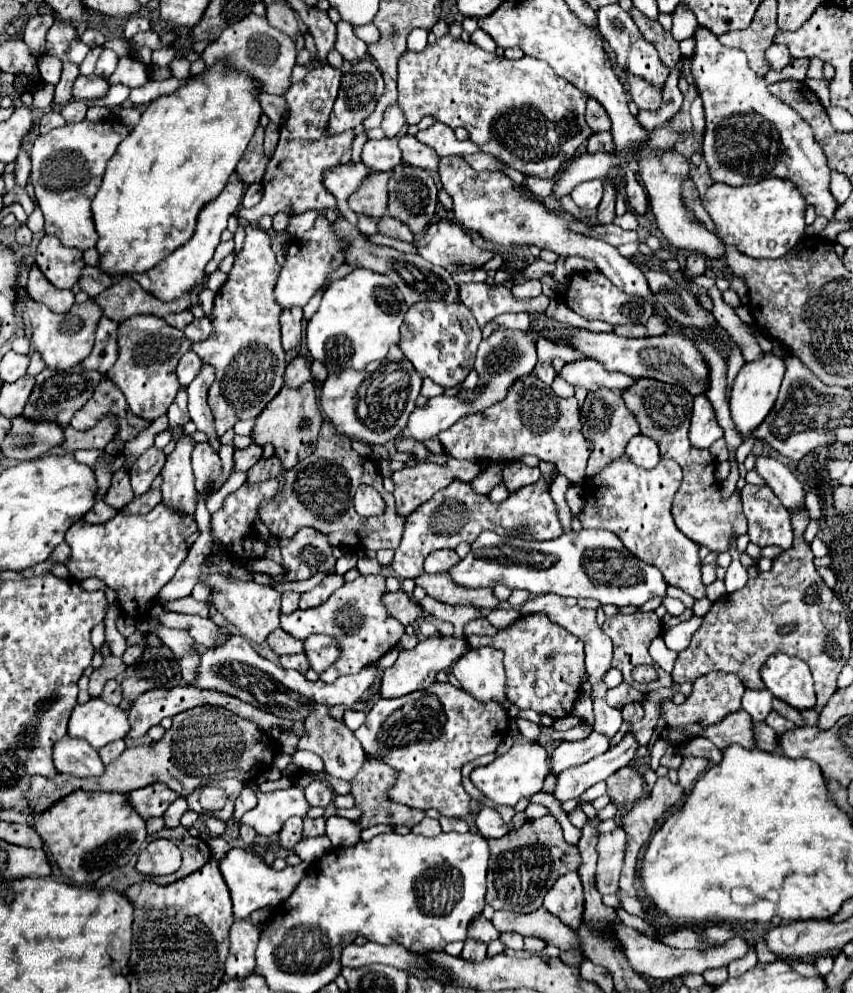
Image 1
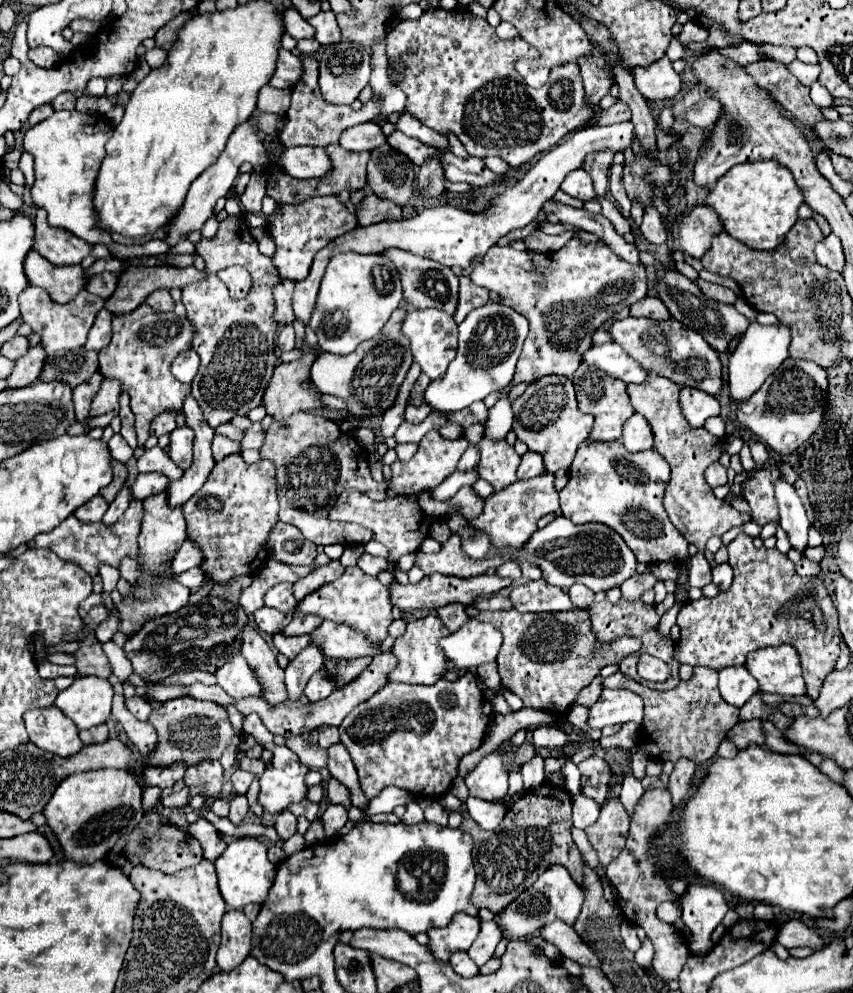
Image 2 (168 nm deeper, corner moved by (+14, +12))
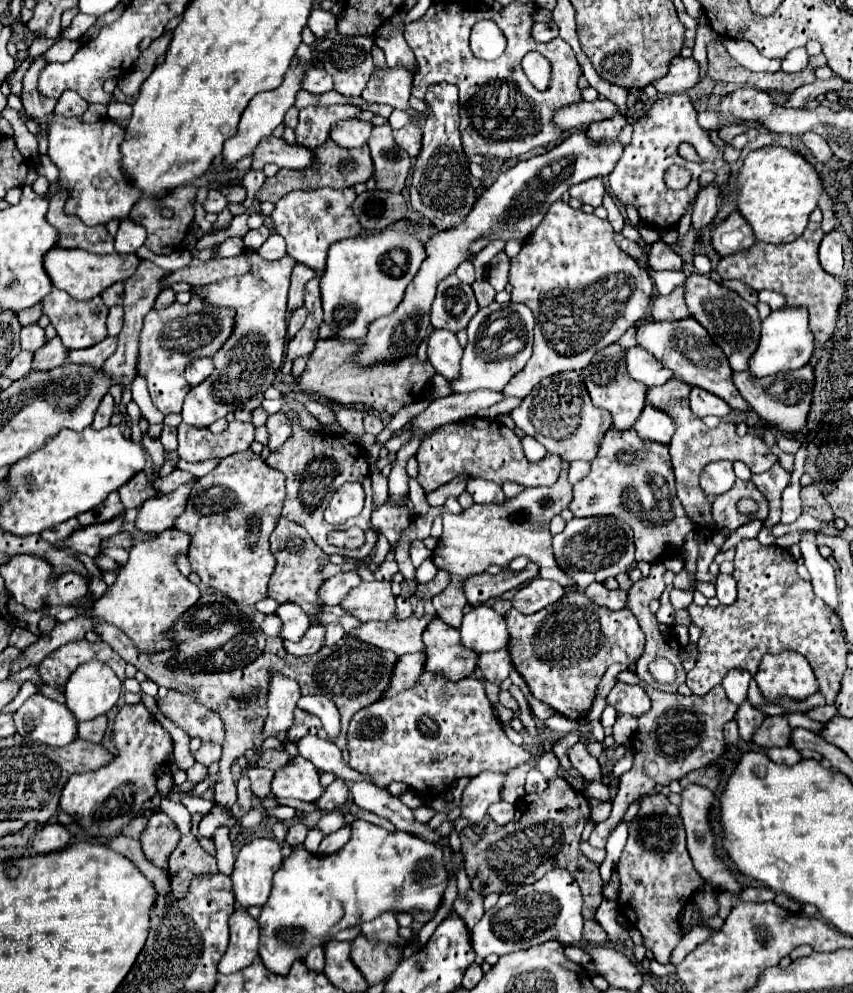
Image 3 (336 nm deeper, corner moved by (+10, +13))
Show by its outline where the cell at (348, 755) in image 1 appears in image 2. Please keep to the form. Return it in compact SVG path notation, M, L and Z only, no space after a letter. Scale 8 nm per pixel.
M334 743L332 747L326 749L326 753L328 753L326 769L330 771L330 775L332 775L334 779L338 779L340 783L344 783L344 785L350 789L352 803L362 809L362 807L368 803L368 799L366 799L364 793L360 791L358 775L356 775L356 769L354 769L354 765L352 765L352 757L350 757L348 749L344 749L344 743Z

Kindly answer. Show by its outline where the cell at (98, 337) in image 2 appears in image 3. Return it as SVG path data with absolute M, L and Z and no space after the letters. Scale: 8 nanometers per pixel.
M112 306L108 314L108 336L118 336L122 330L122 322L124 322L122 306Z

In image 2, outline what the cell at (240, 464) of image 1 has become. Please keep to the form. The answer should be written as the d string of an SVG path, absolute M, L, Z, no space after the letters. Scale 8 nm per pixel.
M254 423L250 429L246 429L246 433L244 433L242 441L240 441L240 451L260 449L262 447L262 441L264 441L262 427L260 427L260 423Z

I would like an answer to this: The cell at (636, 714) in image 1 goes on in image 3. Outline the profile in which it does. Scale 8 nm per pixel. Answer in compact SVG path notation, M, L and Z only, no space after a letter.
M618 682L608 696L608 704L612 704L616 708L616 712L630 714L630 716L638 718L650 710L650 696L638 684L632 686L632 684Z

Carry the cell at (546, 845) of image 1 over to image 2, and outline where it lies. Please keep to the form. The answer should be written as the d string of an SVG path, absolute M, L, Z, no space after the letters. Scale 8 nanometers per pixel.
M542 783L526 791L522 799L510 805L504 821L494 831L484 831L474 819L466 817L460 825L462 831L474 837L474 867L476 887L472 891L474 907L486 907L492 913L506 909L520 893L554 863L564 865L576 883L582 881L582 861L576 843L570 837L572 827L572 799L564 787Z

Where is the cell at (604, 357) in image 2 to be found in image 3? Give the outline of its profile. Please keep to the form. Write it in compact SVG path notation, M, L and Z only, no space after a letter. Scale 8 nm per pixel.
M640 346L628 350L626 364L628 364L630 376L634 380L638 380L638 382L644 382L646 386L660 386L666 380L674 378L674 372L672 370L664 368L650 352L646 352Z

